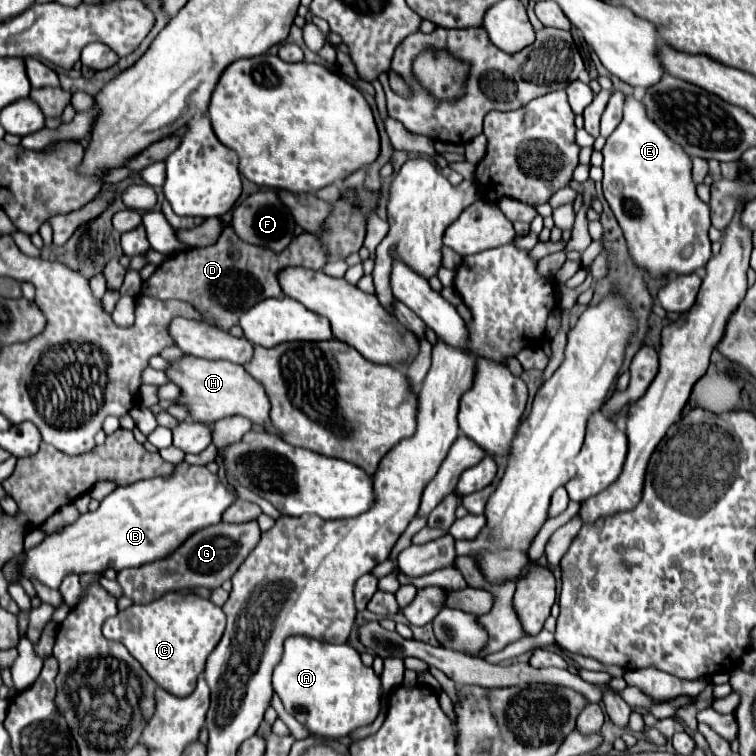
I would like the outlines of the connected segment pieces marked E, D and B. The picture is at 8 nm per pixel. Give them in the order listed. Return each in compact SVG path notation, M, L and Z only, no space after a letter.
M626 96L624 100L624 118L618 128L608 136L606 146L602 148L604 154L604 198L608 200L620 228L624 230L624 238L628 242L628 250L632 260L646 268L652 276L666 276L670 270L678 274L690 274L698 268L706 266L710 260L710 210L696 196L696 184L692 184L692 164L688 154L672 140L668 140L666 132L656 126L642 104L642 100L634 96Z
M226 228L220 238L216 240L216 248L192 248L172 254L142 286L142 294L150 294L160 300L178 298L190 304L196 304L208 320L214 320L218 328L228 330L238 322L238 318L266 298L280 298L284 296L278 274L290 266L302 266L310 270L322 270L330 260L326 244L314 234L300 234L292 240L292 244L280 252L260 252L260 248L252 248L252 244L244 244L232 228Z
M180 462L170 476L158 476L148 480L138 480L136 484L118 486L112 494L108 494L96 512L82 514L74 524L66 526L60 534L50 534L36 548L26 550L26 562L20 570L24 578L36 578L42 584L58 590L62 578L68 572L84 574L84 572L104 572L108 566L116 572L124 568L136 568L154 560L162 560L172 554L192 532L218 524L228 506L234 504L238 496L228 490L228 486L220 480L218 474L212 474L206 466L190 466Z

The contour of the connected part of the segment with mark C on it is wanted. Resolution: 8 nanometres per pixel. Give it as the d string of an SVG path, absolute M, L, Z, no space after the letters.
M168 592L150 604L132 604L110 618L102 632L108 640L116 640L144 666L150 678L174 696L188 696L196 688L198 676L204 672L206 658L224 634L226 616L222 608L194 592Z

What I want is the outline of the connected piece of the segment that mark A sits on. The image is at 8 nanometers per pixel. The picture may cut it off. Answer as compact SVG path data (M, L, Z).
M290 636L284 642L284 656L274 668L272 686L284 710L308 726L312 734L324 738L348 736L352 730L370 724L380 710L380 676L376 676L374 668L364 666L360 654L348 644Z

